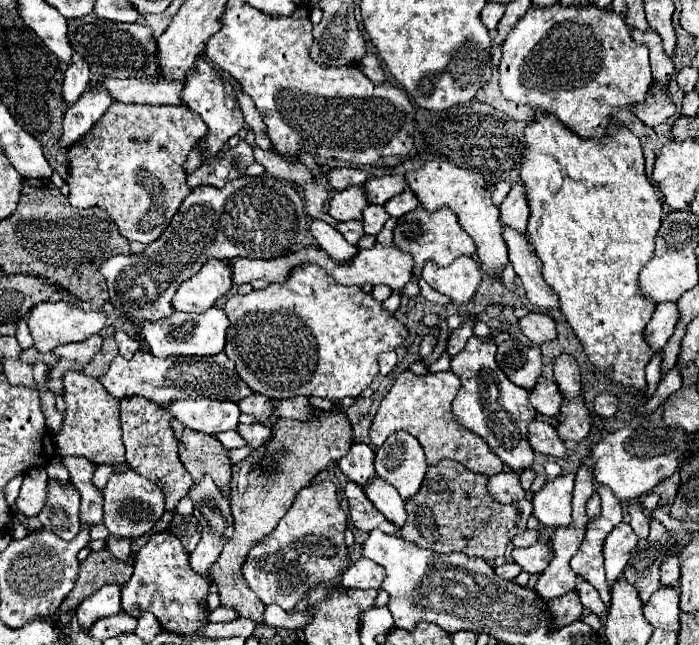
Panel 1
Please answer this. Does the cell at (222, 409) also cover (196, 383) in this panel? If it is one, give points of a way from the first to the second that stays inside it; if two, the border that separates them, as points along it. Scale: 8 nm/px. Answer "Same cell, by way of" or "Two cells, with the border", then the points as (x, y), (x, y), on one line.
Two cells, with the border (168, 409), (169, 401), (181, 399), (211, 398), (218, 400), (229, 400), (238, 403)

